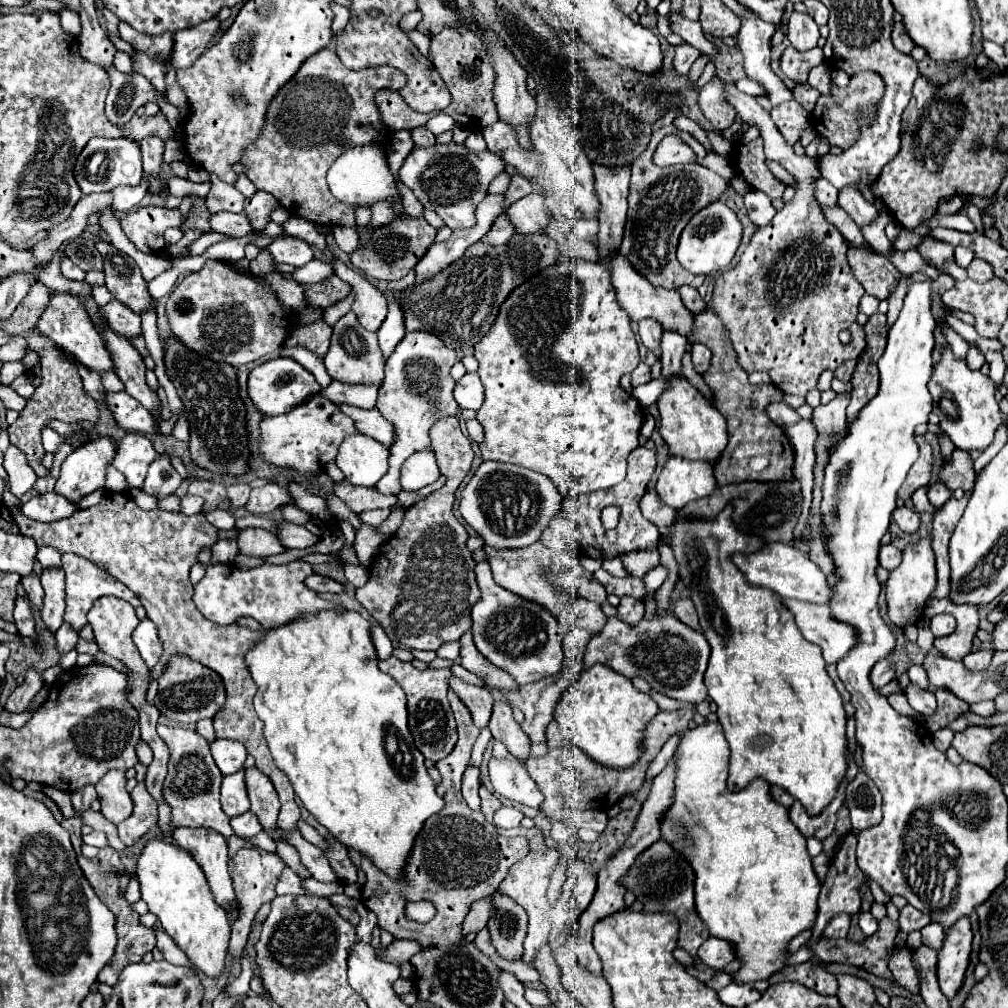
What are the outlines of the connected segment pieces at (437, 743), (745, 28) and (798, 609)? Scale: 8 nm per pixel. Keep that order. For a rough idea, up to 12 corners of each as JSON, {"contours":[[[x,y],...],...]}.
{"contours":[[[379,663],[407,695],[409,731],[425,759],[457,743],[449,669]],[[739,17],[737,47],[747,77],[765,87],[773,107],[791,91],[769,65],[777,25]],[[783,599],[801,635],[839,663],[857,643],[857,629],[829,607]]]}

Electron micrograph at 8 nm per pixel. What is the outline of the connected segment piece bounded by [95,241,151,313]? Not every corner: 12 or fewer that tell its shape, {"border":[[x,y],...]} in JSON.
{"border":[[109,241],[95,247],[105,287],[135,313],[151,295],[135,261]]}

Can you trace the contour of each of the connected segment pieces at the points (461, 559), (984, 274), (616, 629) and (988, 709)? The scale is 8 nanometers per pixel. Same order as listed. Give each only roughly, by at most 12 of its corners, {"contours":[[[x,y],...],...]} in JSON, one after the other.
{"contours":[[[431,427],[447,483],[405,511],[357,601],[391,641],[435,651],[481,597],[453,515],[473,449]],[[973,259],[967,267],[969,279],[987,283],[993,269],[983,259]],[[671,611],[609,617],[585,667],[603,663],[681,703],[707,697],[709,643]],[[993,700],[971,703],[969,711],[989,717],[995,713]]]}

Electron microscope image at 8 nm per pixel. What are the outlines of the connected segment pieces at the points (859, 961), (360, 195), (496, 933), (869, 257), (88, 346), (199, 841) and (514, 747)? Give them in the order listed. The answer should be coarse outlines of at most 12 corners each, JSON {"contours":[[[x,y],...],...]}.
{"contours":[[[883,917],[863,943],[821,937],[811,951],[821,961],[851,963],[889,975],[889,951],[899,923]],[[379,145],[351,147],[329,169],[349,205],[399,195]],[[499,891],[487,921],[503,959],[523,953],[525,909]],[[869,245],[847,261],[869,295],[887,299],[901,273]],[[51,291],[35,331],[89,369],[113,367],[81,301]],[[205,827],[173,837],[201,865],[215,901],[235,899],[227,839]],[[495,701],[487,725],[511,755],[529,759],[529,737],[511,705]]]}

